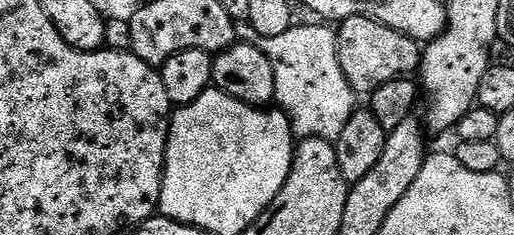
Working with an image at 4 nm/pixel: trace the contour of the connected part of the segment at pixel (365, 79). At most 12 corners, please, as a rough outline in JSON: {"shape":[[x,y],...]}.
{"shape":[[374,19],[336,28],[343,77],[358,96],[421,66],[417,40]]}

